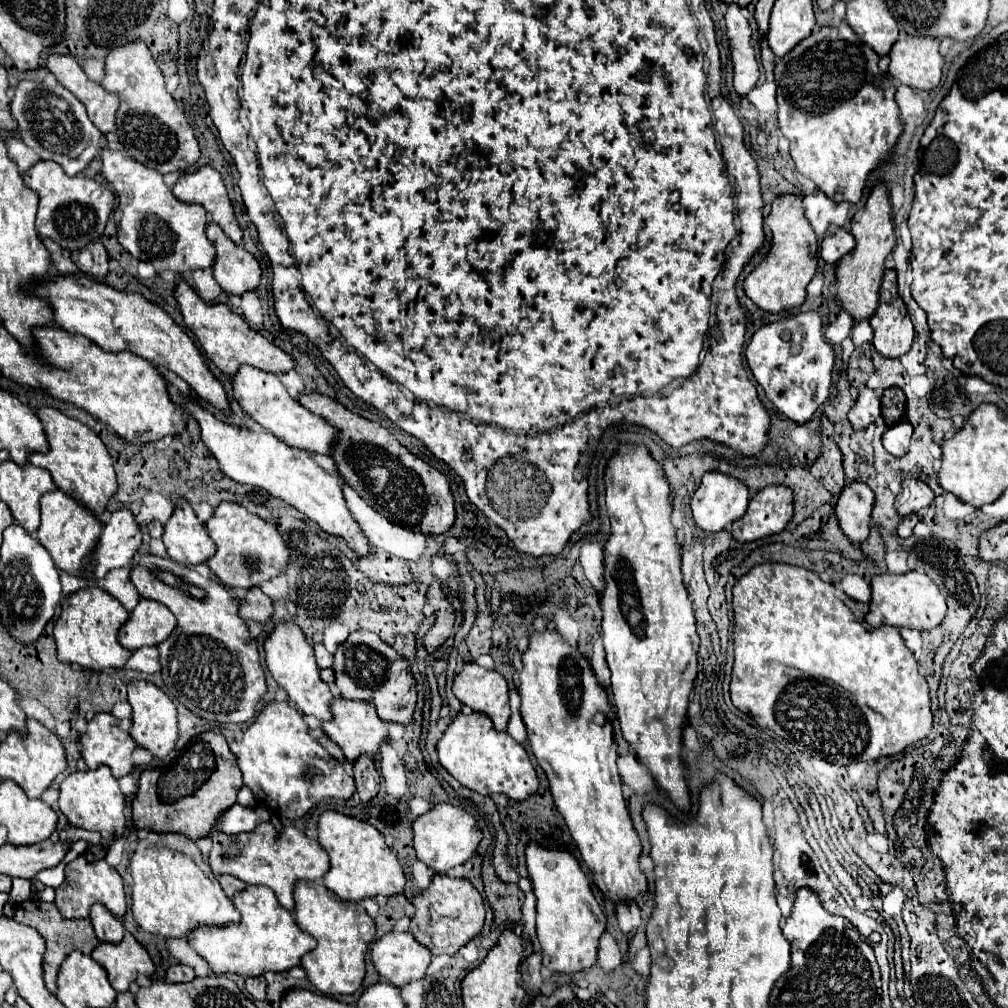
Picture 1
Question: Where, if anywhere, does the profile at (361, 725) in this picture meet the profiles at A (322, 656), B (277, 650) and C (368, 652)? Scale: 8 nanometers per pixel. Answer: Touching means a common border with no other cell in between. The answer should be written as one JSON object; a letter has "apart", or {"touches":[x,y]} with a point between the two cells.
{"A":"apart","B":{"touches":[329,711]},"C":{"touches":[366,701]}}

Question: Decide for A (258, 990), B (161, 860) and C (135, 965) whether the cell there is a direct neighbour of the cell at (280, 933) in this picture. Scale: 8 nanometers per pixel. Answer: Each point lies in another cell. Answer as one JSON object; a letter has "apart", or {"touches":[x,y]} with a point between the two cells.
{"A":{"touches":[253,976]},"B":{"touches":[220,926]},"C":"apart"}

